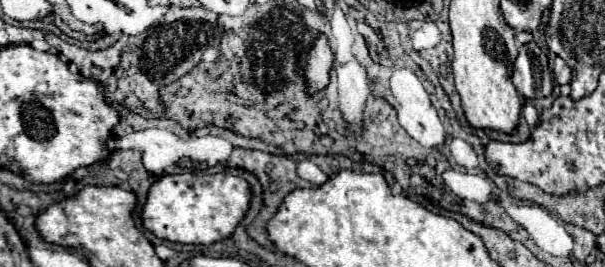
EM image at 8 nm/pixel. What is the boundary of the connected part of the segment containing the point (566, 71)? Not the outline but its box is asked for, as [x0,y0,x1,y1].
[553,59,571,85]

